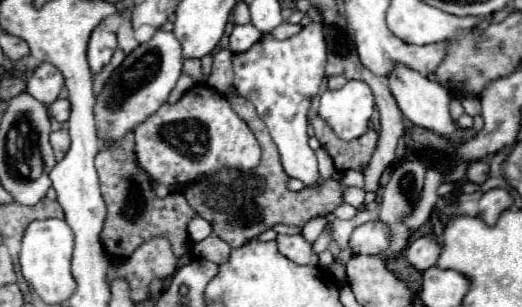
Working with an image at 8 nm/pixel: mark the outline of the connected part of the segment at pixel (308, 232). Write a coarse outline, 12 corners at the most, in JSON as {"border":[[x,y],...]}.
{"border":[[313,218],[305,224],[301,236],[309,244],[319,238],[327,220]]}

